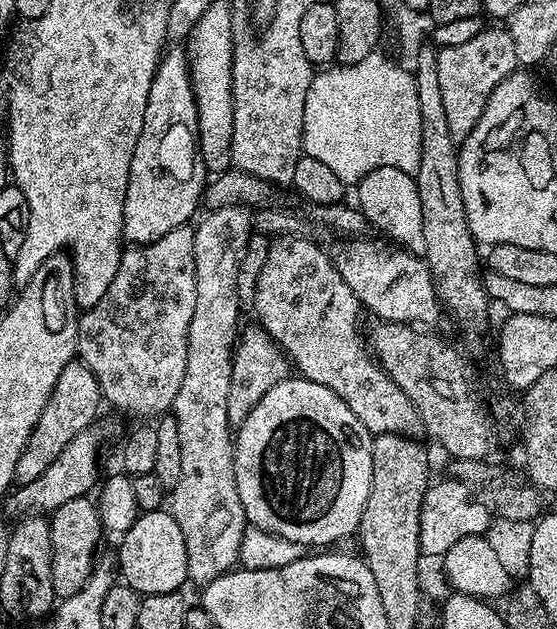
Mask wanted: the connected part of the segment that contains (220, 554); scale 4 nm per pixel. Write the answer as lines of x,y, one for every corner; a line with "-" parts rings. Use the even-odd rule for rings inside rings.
229,206
219,210
210,210
207,218
199,226
193,227
194,259
196,260
196,309
192,311
192,324
188,324
188,364
184,368
184,381
180,384
180,392
176,392
176,400
172,407
172,416
180,432
180,480
172,487
168,498
168,509
173,514
176,524
180,524
180,532
184,532
184,548
188,548
188,579
191,583
205,584
216,580
221,574
229,574
238,566
238,558
242,555
244,532
248,529
244,504
240,504
240,492
236,488
236,472
234,471
235,435
228,420
228,388
232,380
232,364
234,363
234,347
240,333
238,313
240,307
236,296
236,272
240,268
240,260
244,260
244,252
248,248
248,240
252,233
252,214
247,207

